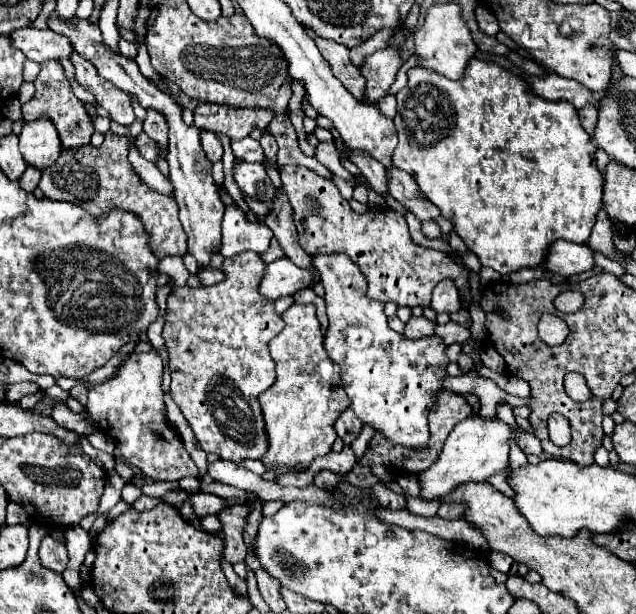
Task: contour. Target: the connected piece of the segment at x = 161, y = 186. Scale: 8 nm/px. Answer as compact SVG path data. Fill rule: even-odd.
M134 139L132 141L132 151L130 151L130 163L134 167L134 171L140 175L140 179L144 179L144 183L148 183L152 189L164 193L164 195L172 195L172 185L168 183L168 179L160 173L160 169L156 167L156 163L146 161L140 153L136 153L134 147Z

